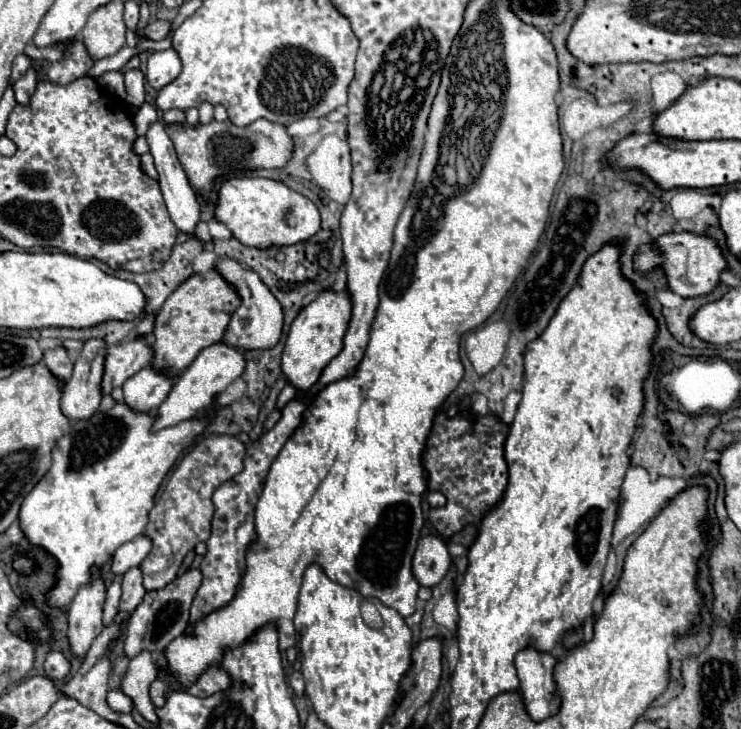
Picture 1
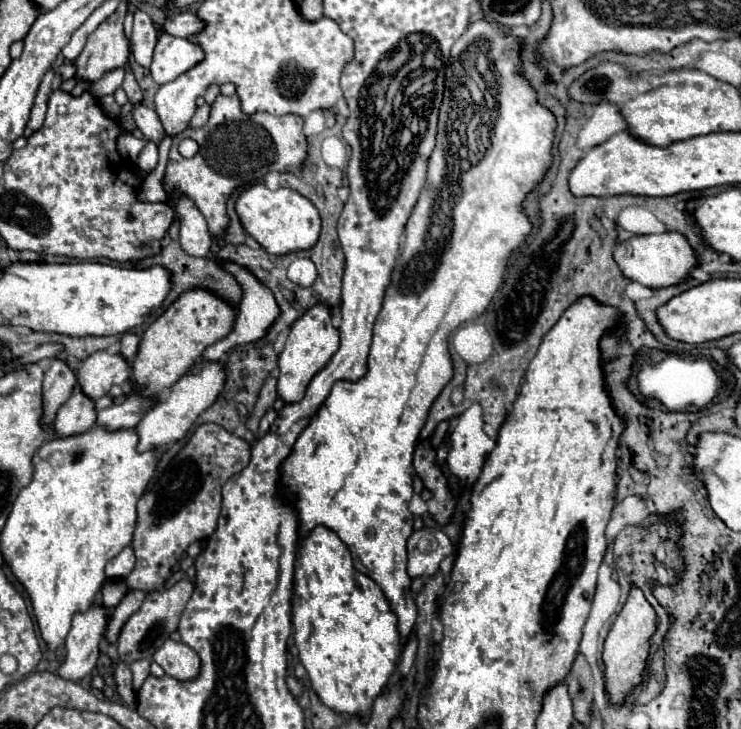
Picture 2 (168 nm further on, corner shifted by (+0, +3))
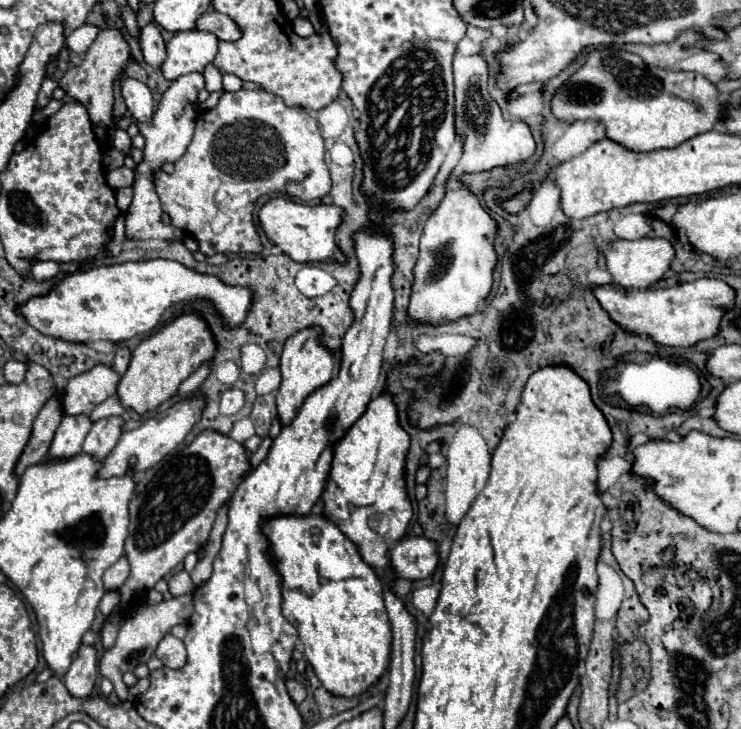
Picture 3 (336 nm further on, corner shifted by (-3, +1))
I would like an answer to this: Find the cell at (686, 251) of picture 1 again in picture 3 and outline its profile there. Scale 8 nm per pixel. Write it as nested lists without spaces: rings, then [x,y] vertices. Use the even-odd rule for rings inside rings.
[[[636,239],[636,241],[612,241],[608,247],[604,247],[602,257],[606,261],[606,271],[612,275],[614,283],[618,283],[624,289],[648,289],[654,285],[662,275],[668,271],[672,259],[674,259],[674,247],[666,239]]]

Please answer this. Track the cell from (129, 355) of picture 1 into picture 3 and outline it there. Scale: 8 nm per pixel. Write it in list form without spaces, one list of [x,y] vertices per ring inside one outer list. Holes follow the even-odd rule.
[[[96,365],[94,369],[76,375],[60,391],[64,415],[90,415],[96,405],[116,395],[120,375],[106,365]]]

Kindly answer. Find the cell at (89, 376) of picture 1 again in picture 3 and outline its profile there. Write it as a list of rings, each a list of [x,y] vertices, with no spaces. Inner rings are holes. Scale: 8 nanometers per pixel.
[[[86,415],[62,417],[48,451],[48,459],[70,459],[80,455],[84,437],[88,435],[90,427],[92,421]]]

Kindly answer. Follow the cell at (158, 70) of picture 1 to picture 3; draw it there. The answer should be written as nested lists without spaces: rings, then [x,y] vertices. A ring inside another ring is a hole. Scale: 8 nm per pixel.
[[[184,31],[176,33],[166,45],[168,57],[162,63],[162,73],[168,81],[174,81],[186,73],[198,71],[214,61],[218,51],[218,37],[208,31]]]

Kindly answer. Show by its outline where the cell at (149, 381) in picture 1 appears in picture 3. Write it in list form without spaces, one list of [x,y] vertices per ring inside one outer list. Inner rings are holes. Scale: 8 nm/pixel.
[[[106,417],[92,425],[90,433],[84,441],[84,453],[102,461],[118,443],[122,435],[122,419],[120,417]]]

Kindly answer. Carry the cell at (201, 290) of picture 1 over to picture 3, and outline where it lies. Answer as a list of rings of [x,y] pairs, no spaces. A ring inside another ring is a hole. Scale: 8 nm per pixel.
[[[184,313],[158,329],[154,335],[146,337],[134,351],[126,373],[118,383],[118,401],[124,409],[132,409],[138,415],[156,411],[160,403],[168,401],[178,393],[178,387],[188,379],[202,363],[210,361],[216,353],[216,343],[204,319],[196,313]]]

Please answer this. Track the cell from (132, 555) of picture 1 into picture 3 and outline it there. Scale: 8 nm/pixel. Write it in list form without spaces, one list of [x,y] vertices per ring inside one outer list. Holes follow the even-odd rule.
[[[120,557],[112,567],[108,567],[104,571],[104,587],[106,591],[118,591],[120,585],[126,581],[130,573],[130,565],[126,561],[126,557]]]

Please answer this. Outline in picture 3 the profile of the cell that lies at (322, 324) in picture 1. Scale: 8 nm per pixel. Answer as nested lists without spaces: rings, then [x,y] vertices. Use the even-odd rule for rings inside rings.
[[[306,327],[302,331],[298,331],[296,335],[292,335],[284,343],[284,351],[280,355],[280,373],[282,373],[282,383],[280,383],[280,389],[276,395],[278,419],[282,425],[290,425],[292,419],[296,417],[300,405],[304,403],[304,399],[334,377],[334,357],[320,343],[320,329],[318,327]]]

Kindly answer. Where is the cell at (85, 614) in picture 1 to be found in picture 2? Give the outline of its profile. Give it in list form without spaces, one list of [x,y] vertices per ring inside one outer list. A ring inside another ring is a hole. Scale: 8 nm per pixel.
[[[91,605],[85,613],[77,613],[71,623],[71,631],[65,639],[65,661],[59,675],[69,681],[79,681],[89,675],[99,657],[99,643],[107,625],[107,609],[103,605]]]

